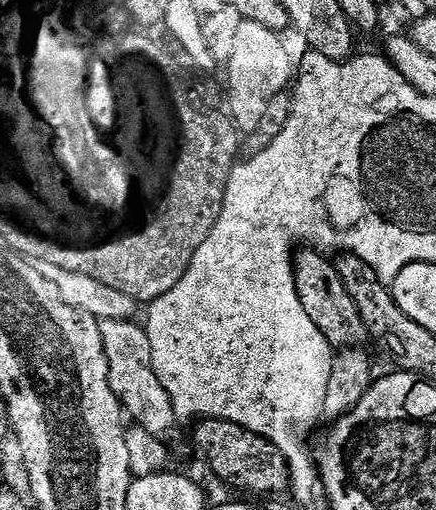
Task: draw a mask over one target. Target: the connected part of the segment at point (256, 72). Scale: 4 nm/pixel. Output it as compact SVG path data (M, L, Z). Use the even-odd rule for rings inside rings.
M241 21L236 29L235 46L227 63L229 69L227 114L239 131L250 132L257 128L271 98L286 89L285 81L289 78L288 66L291 66L291 59L287 57L278 31L263 28L263 24Z

